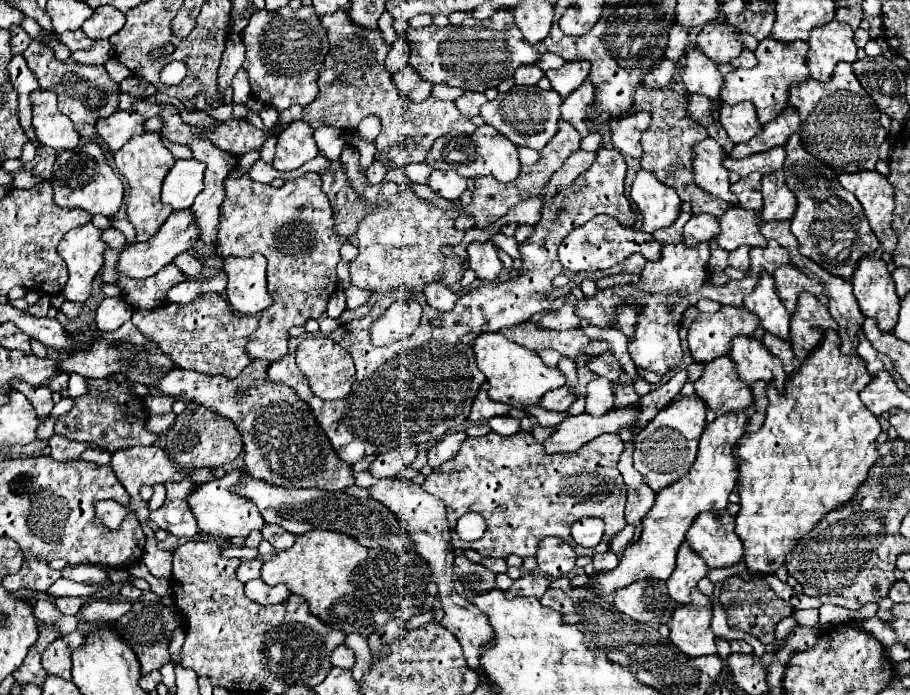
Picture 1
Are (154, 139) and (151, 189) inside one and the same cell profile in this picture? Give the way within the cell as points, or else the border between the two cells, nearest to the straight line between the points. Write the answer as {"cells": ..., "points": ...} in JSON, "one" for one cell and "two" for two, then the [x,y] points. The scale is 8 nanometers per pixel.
{"cells":"one","points":[[151,162]]}

